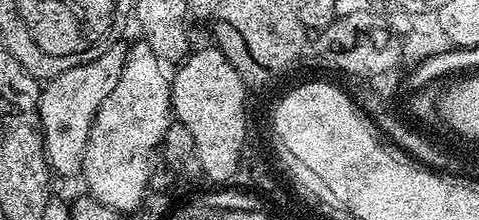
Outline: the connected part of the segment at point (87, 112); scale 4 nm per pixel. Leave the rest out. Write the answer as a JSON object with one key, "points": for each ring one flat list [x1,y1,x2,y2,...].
{"points":[[118,42,99,58,83,66,75,66,63,74,53,77,40,89,40,109,42,130,45,139,45,154,49,167,57,176,73,176,85,167,85,151,89,141,89,131,97,112,107,102,111,90,125,69,127,48]]}

